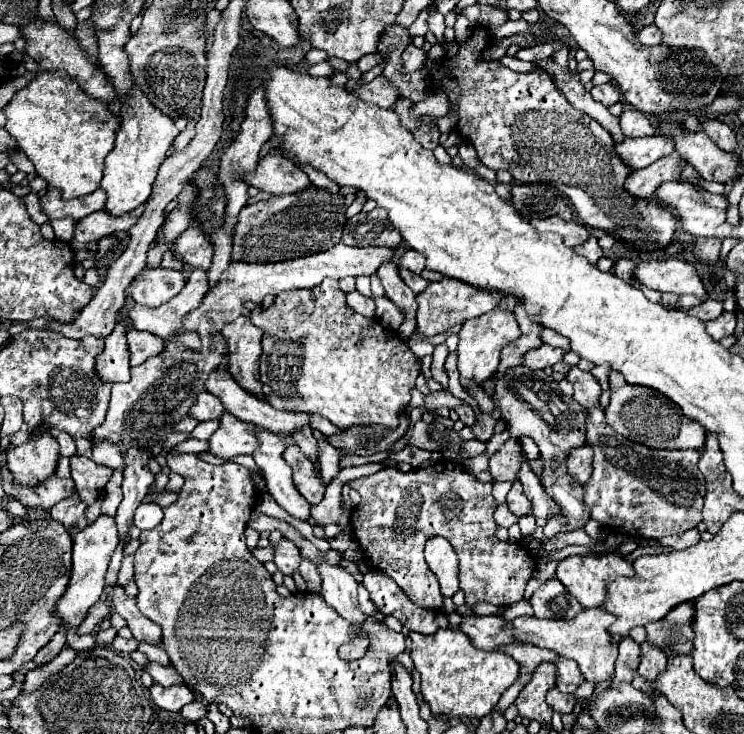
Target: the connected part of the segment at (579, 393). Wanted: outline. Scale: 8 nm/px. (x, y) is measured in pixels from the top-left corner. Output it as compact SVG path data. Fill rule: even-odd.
M572 367L566 375L566 381L574 387L574 399L584 407L596 407L600 399L600 383L590 371L582 371L578 367Z

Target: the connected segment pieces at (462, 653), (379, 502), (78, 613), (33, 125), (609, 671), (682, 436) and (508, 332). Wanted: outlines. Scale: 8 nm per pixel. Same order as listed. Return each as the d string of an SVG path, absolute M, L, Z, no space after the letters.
M438 629L434 635L420 635L420 633L410 633L412 647L410 647L410 657L414 661L416 671L422 677L422 695L424 701L430 705L432 713L444 713L448 717L484 717L490 713L500 695L516 681L520 665L516 659L502 651L480 651L472 645L470 637L466 633L460 633L460 629Z
M444 459L426 469L412 469L410 473L384 467L370 477L350 481L350 487L362 495L362 503L354 507L354 515L350 517L350 521L354 519L354 539L364 557L370 559L370 565L392 577L414 603L428 609L442 607L438 579L424 561L424 543L434 535L448 539L458 553L460 567L464 569L460 589L466 593L468 607L480 601L508 607L524 597L526 583L536 569L536 559L526 547L504 543L496 537L492 483L480 483L460 463Z
M100 515L96 521L92 521L90 525L86 525L82 531L78 531L74 535L74 551L72 551L72 577L68 583L66 593L62 595L62 601L56 605L58 615L62 617L64 625L68 625L68 635L66 635L66 643L72 649L78 651L86 651L86 649L94 649L96 647L96 639L92 635L84 635L78 637L76 629L82 623L86 611L100 599L102 591L104 591L104 575L110 563L110 557L114 553L114 549L118 547L118 531L116 531L116 521L110 515Z
M42 71L34 77L34 81L30 81L24 89L20 89L12 97L12 101L6 105L4 111L8 117L6 121L8 133L16 139L18 147L34 163L36 173L44 181L48 181L50 187L56 187L62 191L62 199L76 199L100 187L104 159L112 151L114 137L120 127L118 117L108 109L108 105L82 93L82 89L64 71Z
M584 609L578 617L564 621L564 619L538 619L538 617L518 617L512 621L514 635L518 641L528 641L536 647L548 647L566 659L574 659L582 669L582 675L590 683L604 683L610 681L614 675L614 661L618 653L618 645L612 643L612 635L608 627L616 621L614 613L606 609Z
M616 369L610 371L608 387L612 395L610 395L610 405L604 409L606 423L626 439L654 449L698 449L700 451L704 447L706 429L690 421L688 417L684 417L678 405L674 405L662 393L648 387L626 383L622 373Z
M494 309L490 313L484 313L482 317L472 319L472 323L462 323L462 329L458 331L460 343L458 343L458 371L460 371L460 383L466 385L468 379L474 379L476 383L482 383L490 379L492 373L496 373L500 365L500 353L504 347L514 343L520 337L520 327L516 323L516 317L512 311L506 309Z

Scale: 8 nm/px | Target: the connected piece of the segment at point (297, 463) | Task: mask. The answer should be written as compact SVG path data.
M286 445L282 457L294 471L294 483L298 485L298 491L306 497L308 503L318 503L324 497L326 483L320 479L318 467L306 459L302 449L298 445Z

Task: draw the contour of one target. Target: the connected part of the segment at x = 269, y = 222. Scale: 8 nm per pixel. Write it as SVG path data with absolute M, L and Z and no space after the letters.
M314 187L314 189L308 189L306 193L294 193L294 195L278 195L278 197L272 197L270 201L260 201L260 203L252 203L252 205L246 205L242 211L240 211L240 217L238 217L238 225L234 229L234 243L232 243L232 261L246 261L246 263L274 263L274 261L286 261L286 259L294 259L294 257L304 257L304 255L310 255L310 253L318 253L318 251L326 251L330 247L334 247L340 237L342 237L342 225L346 223L346 205L344 205L344 197L342 195L336 195L332 197L330 193Z

